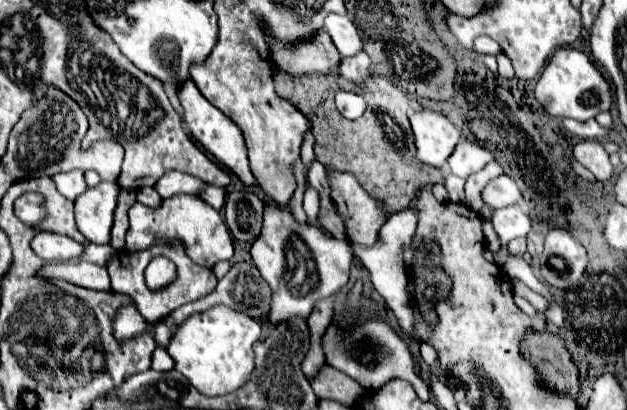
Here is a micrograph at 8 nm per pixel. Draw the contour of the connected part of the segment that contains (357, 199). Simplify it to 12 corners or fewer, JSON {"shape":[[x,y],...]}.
{"shape":[[328,172],[350,238],[372,244],[386,222],[348,172]]}

